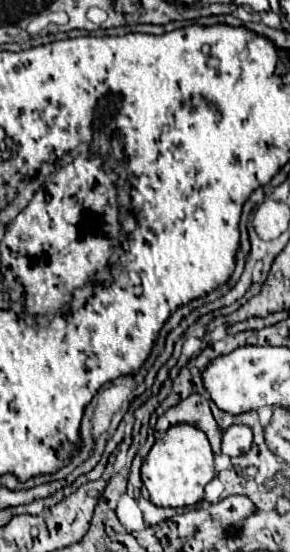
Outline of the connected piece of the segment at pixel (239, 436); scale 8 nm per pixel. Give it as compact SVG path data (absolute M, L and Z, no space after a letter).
M233 424L227 430L223 430L223 454L227 456L241 456L249 450L253 442L253 434L249 426Z

